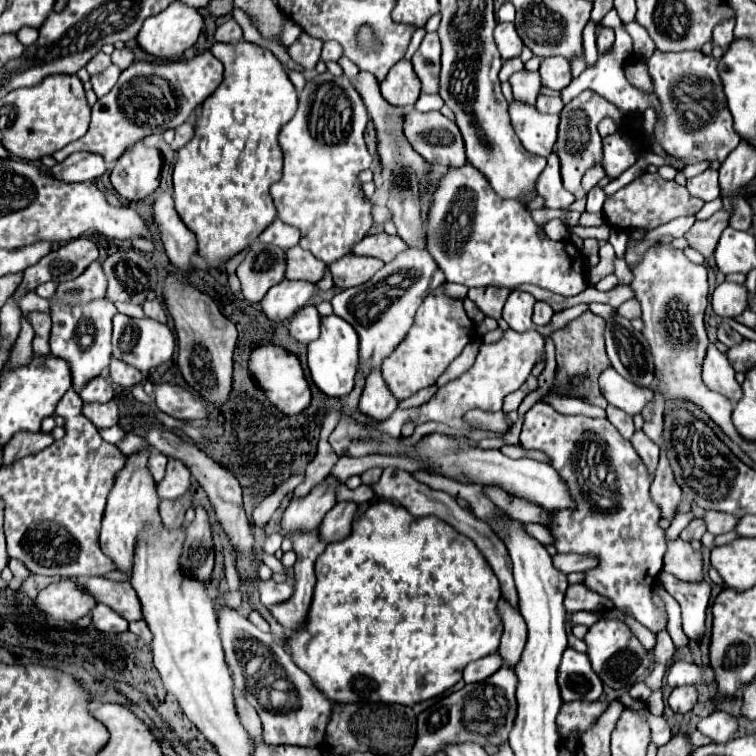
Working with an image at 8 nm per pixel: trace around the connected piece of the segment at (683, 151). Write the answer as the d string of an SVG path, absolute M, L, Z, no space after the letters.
M655 50L647 60L649 74L655 84L655 94L661 100L665 120L655 124L655 140L663 146L663 150L671 156L687 160L687 164L695 164L701 160L717 160L723 162L733 148L741 142L741 138L733 130L733 118L727 108L727 100L723 94L723 84L717 74L717 60L713 56L705 56L701 50L687 52L661 52Z

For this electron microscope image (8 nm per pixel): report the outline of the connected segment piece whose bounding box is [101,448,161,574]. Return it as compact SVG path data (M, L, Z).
M139 450L135 454L127 456L127 462L123 470L115 476L115 484L107 496L107 506L103 512L103 528L101 528L101 550L115 562L117 570L131 574L131 564L133 564L133 550L139 532L143 530L145 522L153 522L155 526L161 524L159 518L159 496L155 492L155 482L151 478L151 472L147 470L147 460L149 460L151 450Z

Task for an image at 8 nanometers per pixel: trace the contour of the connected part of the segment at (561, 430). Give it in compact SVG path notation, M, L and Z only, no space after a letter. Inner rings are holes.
M537 402L531 406L531 410L525 414L523 430L521 430L521 446L533 448L545 452L553 460L553 468L563 476L567 482L577 510L561 510L551 512L553 524L549 530L555 538L555 548L559 552L577 552L577 554L595 554L601 562L597 568L587 570L585 584L595 590L597 594L603 594L613 600L617 608L631 610L633 618L647 626L651 632L661 632L667 624L667 616L661 608L657 608L651 600L653 584L657 582L657 576L663 566L663 554L665 554L665 532L659 528L661 510L649 496L649 486L653 482L653 474L643 466L643 460L635 452L629 440L625 440L619 430L607 420L607 418L589 418L583 414L577 416L565 416L555 412L549 404Z

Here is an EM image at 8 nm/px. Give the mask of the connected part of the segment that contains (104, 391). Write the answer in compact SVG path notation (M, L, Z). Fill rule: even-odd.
M99 376L87 382L79 396L83 402L109 402L113 398L113 386L103 376Z

